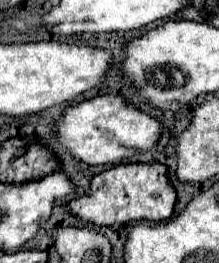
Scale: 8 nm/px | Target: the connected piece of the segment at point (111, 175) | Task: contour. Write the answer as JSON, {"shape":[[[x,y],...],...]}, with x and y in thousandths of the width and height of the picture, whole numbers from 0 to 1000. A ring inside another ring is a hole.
{"shape":[[[543,624],[416,677],[397,738],[297,776],[306,806],[342,829],[443,852],[516,859],[580,852],[598,837],[753,837],[790,814],[799,791],[799,722],[753,669],[753,631],[735,624]]]}

